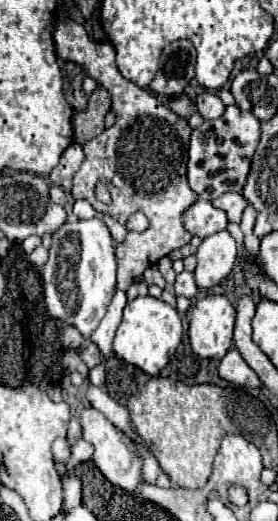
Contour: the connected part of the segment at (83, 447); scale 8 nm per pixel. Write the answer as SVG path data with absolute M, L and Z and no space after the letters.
M78 439L76 445L72 447L72 455L70 455L70 463L72 465L78 465L78 463L84 463L92 457L94 453L94 447L86 441L86 439Z

